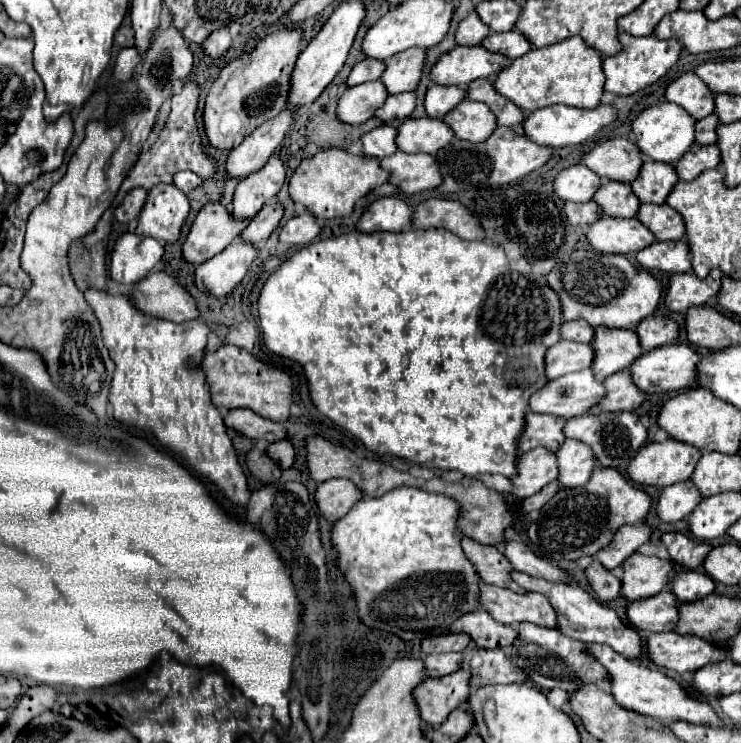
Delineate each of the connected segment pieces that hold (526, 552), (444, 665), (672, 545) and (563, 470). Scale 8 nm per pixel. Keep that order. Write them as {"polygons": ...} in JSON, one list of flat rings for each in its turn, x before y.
{"polygons":[[[505,539,503,543,503,555,509,559,515,571,529,573,533,577,543,577,549,581,567,581,573,583,573,579,561,569,551,565,549,561,537,557,525,543,515,541,515,539]],[[435,653,423,659,427,677,443,677,461,667,461,653]],[[663,533,661,541,665,543,669,557,687,569,697,569,711,551,711,545,697,543,695,539,689,539,683,533]],[[567,439,557,451,557,467,559,467,557,481,561,483,561,487,573,489,589,481,589,475,595,467,595,459,589,447,577,443,575,439]]]}

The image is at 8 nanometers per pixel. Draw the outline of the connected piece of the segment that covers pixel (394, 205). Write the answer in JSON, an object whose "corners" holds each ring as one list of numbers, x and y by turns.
{"corners":[[381,197,373,201,357,221,357,229,365,233,403,231,409,225,411,209,401,197]]}

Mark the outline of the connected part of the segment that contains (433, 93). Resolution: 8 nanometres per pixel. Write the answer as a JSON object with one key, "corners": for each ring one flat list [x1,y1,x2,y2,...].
{"corners":[[429,85,427,93,425,93,425,113,427,113,427,117,441,119,463,99,465,99,465,89]]}

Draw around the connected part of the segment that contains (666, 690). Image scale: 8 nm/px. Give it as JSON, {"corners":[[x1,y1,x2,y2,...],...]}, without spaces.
{"corners":[[585,643,585,651,607,669,609,691,611,691,613,699,621,707,631,709,631,711,641,713,641,715,651,715,651,717,655,717,659,721,685,719,685,721,691,721,691,723,709,723,711,727,725,727,721,723,719,715,715,713,715,709,709,703,697,701,697,699,689,697,685,693,685,689,677,681,669,679,663,671,639,665,639,663,633,663,631,659,627,659,623,655,617,655,617,651,613,651,609,645]]}

